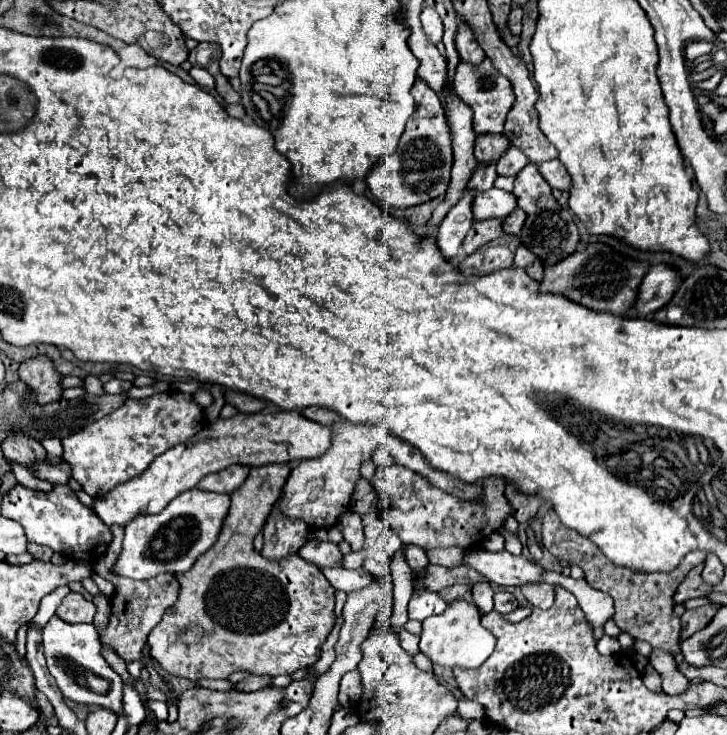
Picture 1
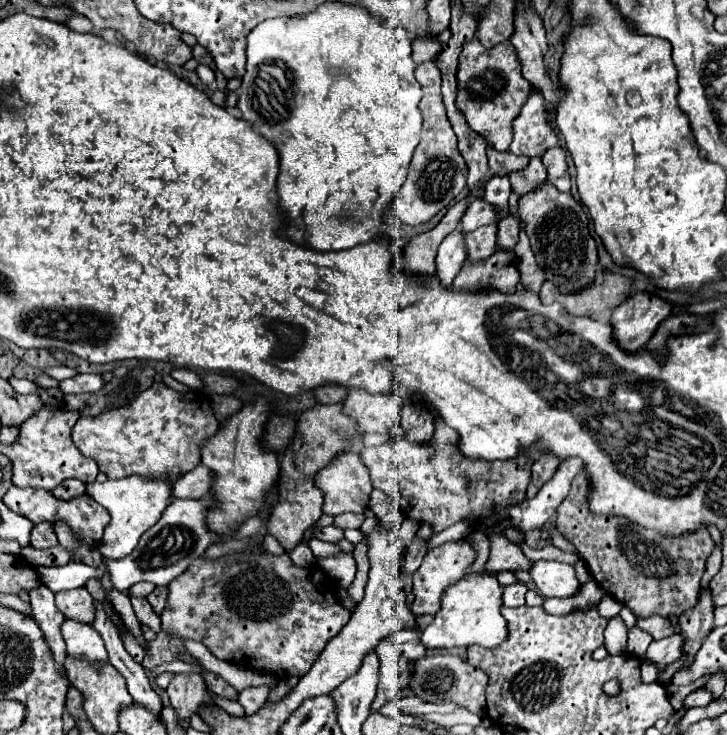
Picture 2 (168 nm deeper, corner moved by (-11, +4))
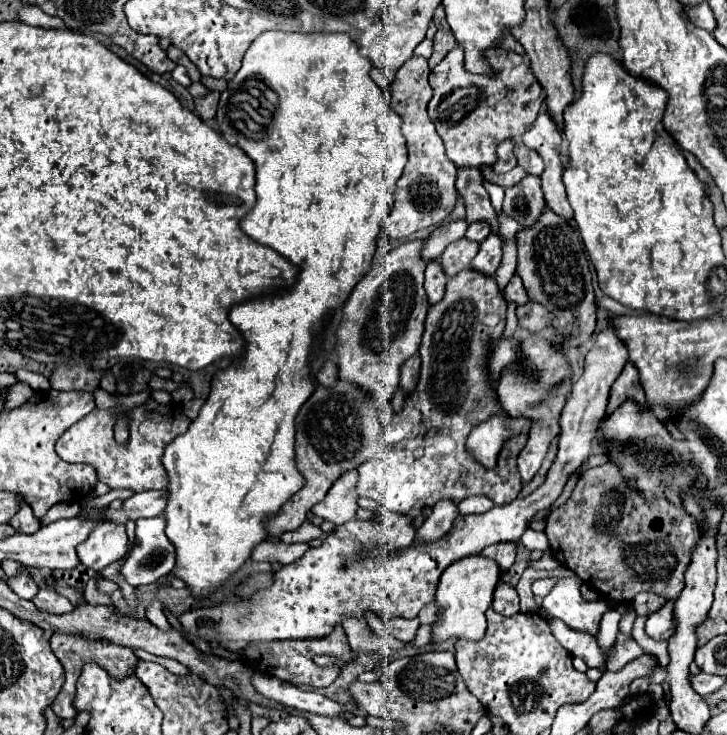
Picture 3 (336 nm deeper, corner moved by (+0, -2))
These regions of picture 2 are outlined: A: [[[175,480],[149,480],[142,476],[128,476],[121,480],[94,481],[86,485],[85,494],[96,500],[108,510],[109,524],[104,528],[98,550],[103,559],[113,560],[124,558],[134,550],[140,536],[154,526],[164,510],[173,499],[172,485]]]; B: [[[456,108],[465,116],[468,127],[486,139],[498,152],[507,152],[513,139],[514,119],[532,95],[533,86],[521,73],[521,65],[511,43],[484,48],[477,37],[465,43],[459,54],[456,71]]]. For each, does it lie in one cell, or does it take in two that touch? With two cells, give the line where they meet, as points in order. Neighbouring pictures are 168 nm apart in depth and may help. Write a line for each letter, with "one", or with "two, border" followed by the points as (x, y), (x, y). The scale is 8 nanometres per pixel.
A: one
B: one

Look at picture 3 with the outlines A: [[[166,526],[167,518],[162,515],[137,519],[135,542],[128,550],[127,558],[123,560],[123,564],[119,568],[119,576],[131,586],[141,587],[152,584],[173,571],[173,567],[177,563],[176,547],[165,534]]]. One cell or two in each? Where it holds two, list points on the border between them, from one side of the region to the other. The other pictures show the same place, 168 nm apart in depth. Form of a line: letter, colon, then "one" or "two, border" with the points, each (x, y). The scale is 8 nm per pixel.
A: one

